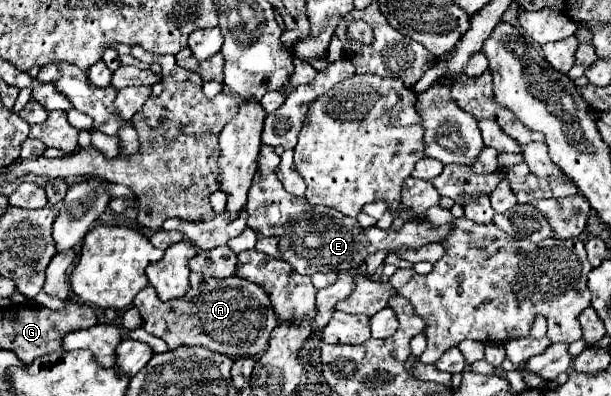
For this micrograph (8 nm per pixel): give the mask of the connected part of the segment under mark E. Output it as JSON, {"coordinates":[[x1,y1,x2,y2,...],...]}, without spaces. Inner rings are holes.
{"coordinates":[[263,146,257,158,257,170,261,172,261,178,257,184,249,190,249,202,247,212,249,220,247,226,253,230,259,230,265,236,277,236,279,238,279,250,297,272,301,274,315,274,315,272,349,272,359,268,369,254,375,250,391,250,395,252,401,246,419,248,431,242,441,242,447,238,453,230,453,226,429,226,429,222,407,222,399,232,395,230,363,230,357,222,357,218,343,216,337,210,329,208,313,208,305,198,297,198,289,194,283,184,279,182,275,170,279,166,279,156,273,152,271,146]]}

